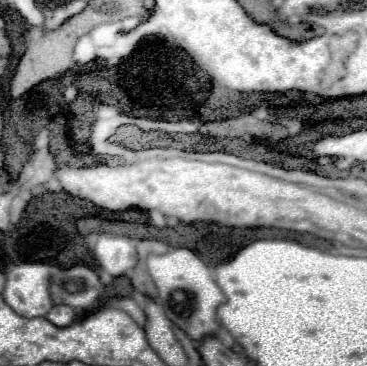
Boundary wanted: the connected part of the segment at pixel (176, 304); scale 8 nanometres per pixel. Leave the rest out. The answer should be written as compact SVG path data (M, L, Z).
M172 248L166 254L150 254L146 258L146 266L148 274L152 270L152 280L158 288L158 302L162 302L166 316L178 324L178 328L182 328L192 340L202 340L206 334L216 334L216 308L226 298L214 282L210 268L192 250Z

